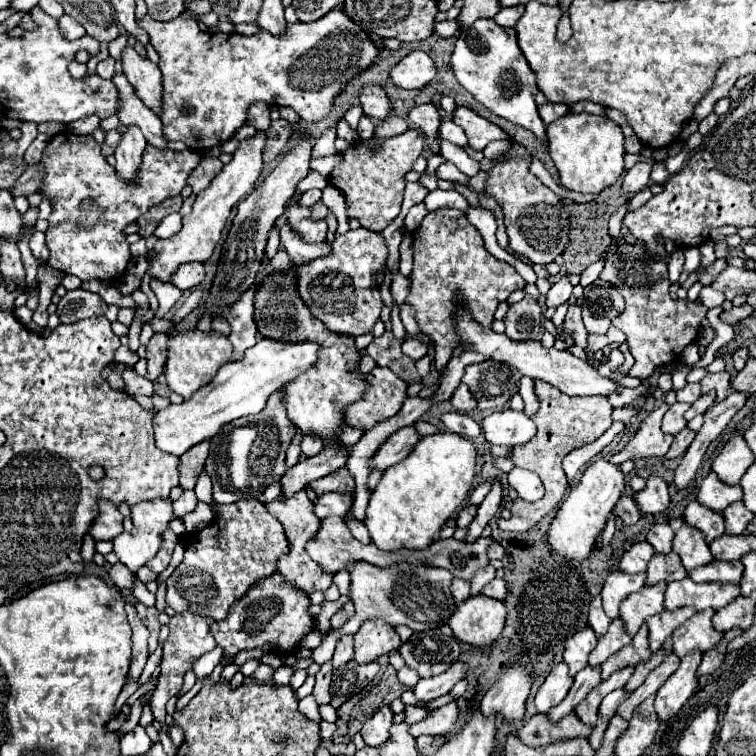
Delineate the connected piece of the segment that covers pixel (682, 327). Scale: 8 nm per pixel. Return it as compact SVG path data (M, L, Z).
M611 240L603 260L605 266L599 278L615 286L619 294L623 294L625 298L625 310L613 320L613 326L617 326L627 334L631 354L635 356L635 364L629 370L629 376L645 380L651 376L655 368L665 366L681 357L683 348L697 338L697 330L707 314L707 308L703 304L689 300L673 300L669 296L669 276L667 276L665 258L649 254L643 244L631 244L627 240Z

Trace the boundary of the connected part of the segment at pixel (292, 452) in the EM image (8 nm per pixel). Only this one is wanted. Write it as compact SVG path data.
M297 432L293 436L293 440L291 440L291 444L289 444L289 450L287 450L287 466L289 468L299 462L299 454L301 454L301 446L299 444L301 444L301 438L303 438L303 434Z

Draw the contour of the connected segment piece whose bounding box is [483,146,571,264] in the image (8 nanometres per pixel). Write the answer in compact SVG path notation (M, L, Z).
M513 146L503 154L503 160L497 166L487 170L483 192L495 198L505 210L509 248L529 256L535 264L549 264L555 262L569 246L571 222L561 198L531 174L529 164L531 154L521 146Z

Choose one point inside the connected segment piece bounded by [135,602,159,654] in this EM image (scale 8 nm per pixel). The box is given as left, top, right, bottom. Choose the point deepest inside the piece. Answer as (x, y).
(148, 616)

